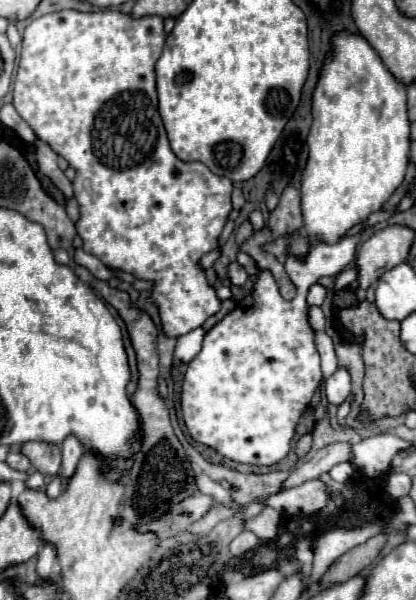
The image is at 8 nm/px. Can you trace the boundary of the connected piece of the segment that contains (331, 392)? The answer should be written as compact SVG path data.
M337 370L333 376L325 380L325 396L329 404L343 404L351 392L351 378L347 370Z

